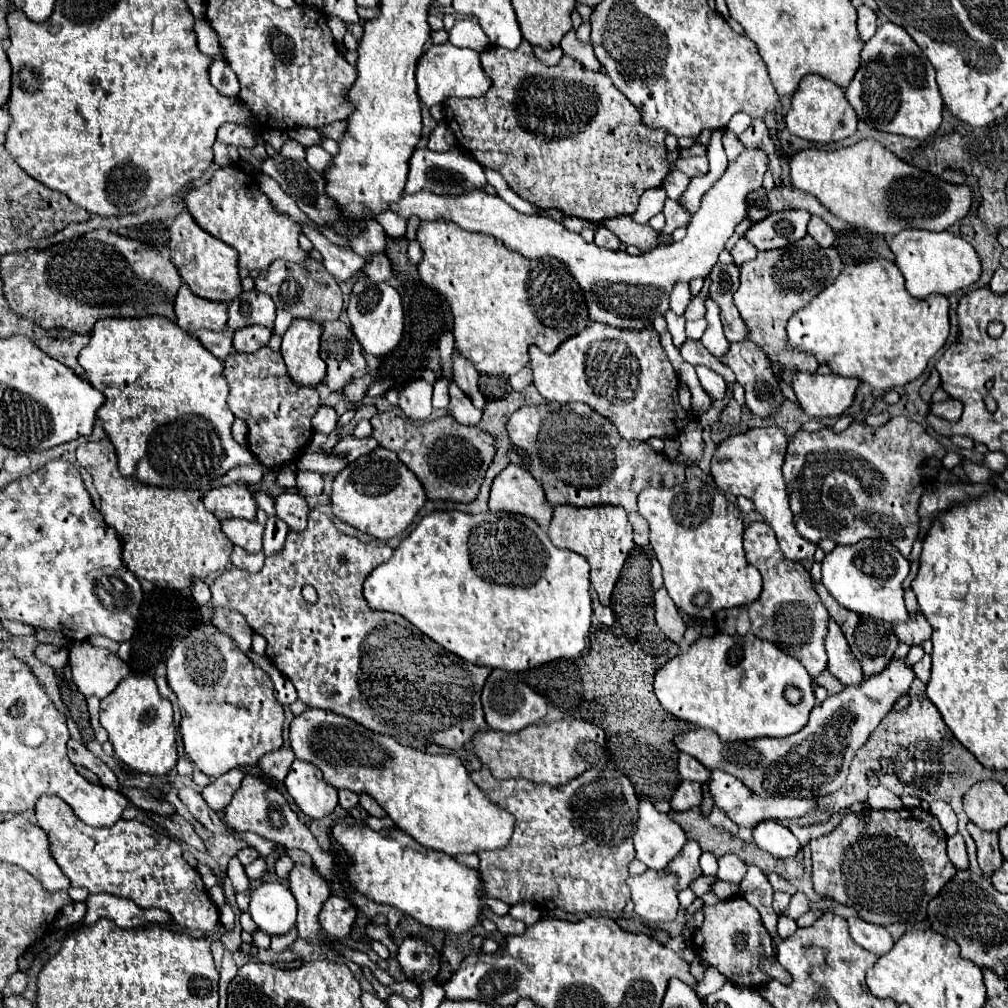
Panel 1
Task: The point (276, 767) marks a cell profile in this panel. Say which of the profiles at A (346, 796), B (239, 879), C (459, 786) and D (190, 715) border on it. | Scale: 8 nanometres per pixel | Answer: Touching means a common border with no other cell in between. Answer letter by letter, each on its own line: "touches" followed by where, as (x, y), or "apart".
A: apart
B: apart
C: touches (293, 753)
D: touches (268, 753)

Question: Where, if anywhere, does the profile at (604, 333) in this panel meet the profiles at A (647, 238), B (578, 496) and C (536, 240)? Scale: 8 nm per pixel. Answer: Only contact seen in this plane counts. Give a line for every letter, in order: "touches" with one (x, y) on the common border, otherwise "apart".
A: apart
B: touches (601, 415)
C: touches (615, 326)

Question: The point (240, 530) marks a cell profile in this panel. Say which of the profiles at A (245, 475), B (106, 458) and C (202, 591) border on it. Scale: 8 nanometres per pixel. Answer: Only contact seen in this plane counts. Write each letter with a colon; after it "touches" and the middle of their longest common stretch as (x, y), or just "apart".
A: apart
B: touches (224, 535)
C: apart

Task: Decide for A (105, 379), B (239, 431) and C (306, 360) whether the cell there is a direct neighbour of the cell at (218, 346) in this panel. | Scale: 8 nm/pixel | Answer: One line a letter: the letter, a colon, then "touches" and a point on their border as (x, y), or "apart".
A: touches (206, 348)
B: apart
C: apart

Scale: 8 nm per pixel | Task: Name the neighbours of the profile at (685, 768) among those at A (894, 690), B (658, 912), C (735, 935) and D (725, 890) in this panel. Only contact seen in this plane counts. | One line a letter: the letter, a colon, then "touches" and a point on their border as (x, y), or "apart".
A: touches (696, 760)
B: apart
C: apart
D: apart

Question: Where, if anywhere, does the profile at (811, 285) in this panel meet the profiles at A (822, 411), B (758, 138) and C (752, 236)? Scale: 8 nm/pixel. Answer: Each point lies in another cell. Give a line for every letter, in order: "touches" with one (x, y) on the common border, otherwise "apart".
A: touches (805, 371)
B: apart
C: touches (783, 246)

